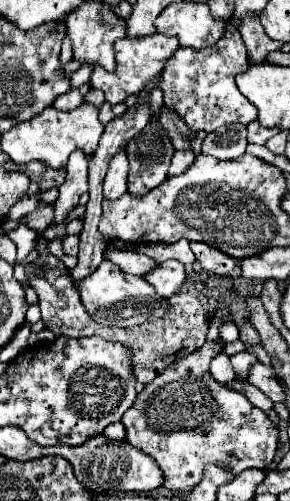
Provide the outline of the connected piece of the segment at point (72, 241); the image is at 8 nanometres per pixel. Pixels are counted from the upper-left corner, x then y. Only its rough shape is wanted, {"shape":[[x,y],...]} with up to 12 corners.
{"shape":[[64,236],[62,250],[68,256],[78,256],[78,236]]}

